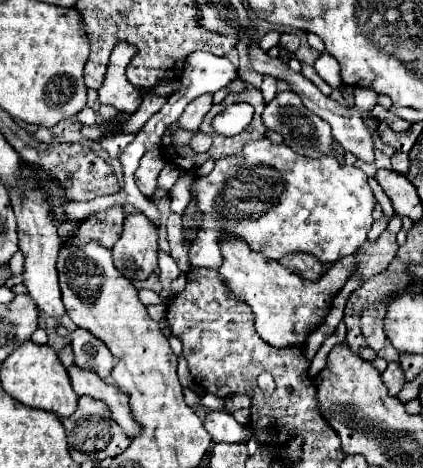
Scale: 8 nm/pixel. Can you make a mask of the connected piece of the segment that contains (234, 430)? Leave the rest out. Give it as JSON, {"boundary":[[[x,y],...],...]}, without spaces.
{"boundary":[[[207,411],[203,427],[215,443],[243,443],[253,435],[247,425],[239,425],[227,411]]]}

